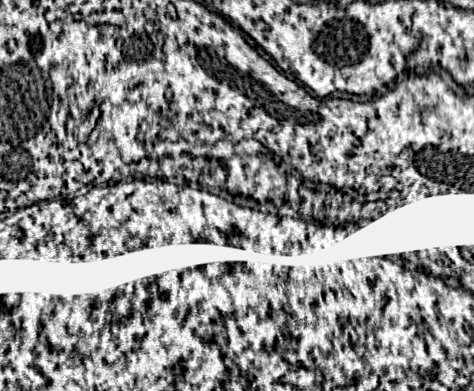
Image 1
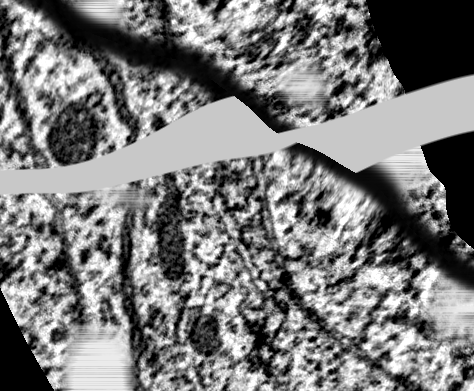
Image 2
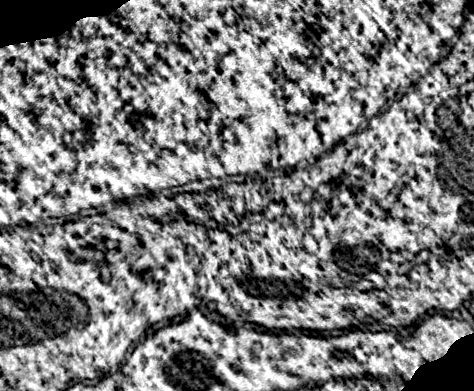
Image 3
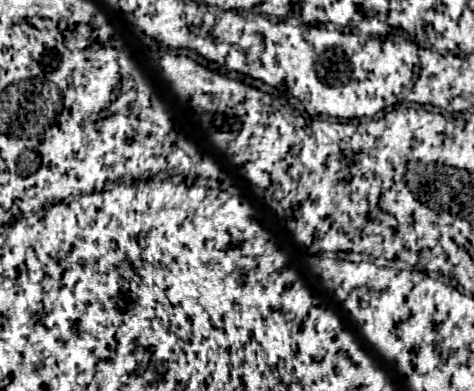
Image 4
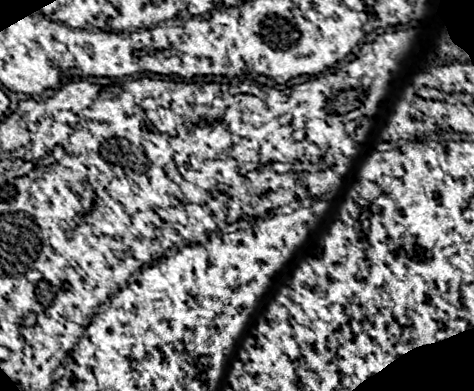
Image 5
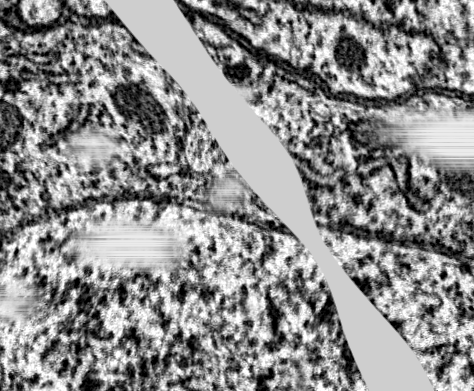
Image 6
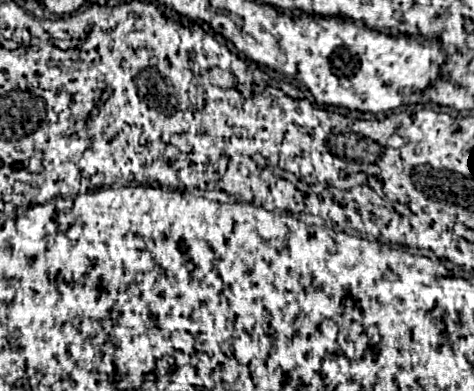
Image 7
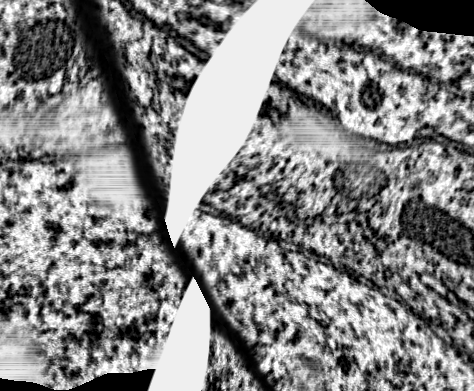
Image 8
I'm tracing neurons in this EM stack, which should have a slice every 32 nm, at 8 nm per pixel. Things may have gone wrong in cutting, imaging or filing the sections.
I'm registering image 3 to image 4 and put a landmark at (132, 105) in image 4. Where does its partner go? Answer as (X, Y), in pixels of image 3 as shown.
(380, 202)

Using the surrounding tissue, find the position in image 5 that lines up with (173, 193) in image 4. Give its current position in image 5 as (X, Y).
(198, 255)

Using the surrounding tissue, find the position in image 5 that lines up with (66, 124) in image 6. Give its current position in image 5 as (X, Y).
(76, 204)

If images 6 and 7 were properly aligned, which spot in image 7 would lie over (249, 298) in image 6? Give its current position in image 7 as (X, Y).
(267, 291)

